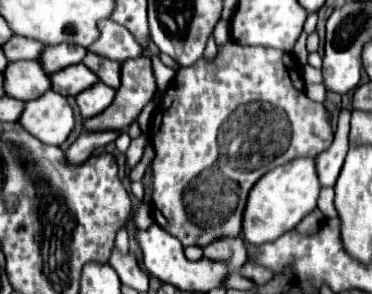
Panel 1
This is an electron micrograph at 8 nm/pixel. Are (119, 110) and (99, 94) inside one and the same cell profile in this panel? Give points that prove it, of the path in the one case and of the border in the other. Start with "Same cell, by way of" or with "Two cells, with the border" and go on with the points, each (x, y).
Two cells, with the border (85, 119), (97, 117), (98, 115), (101, 115), (106, 109), (108, 109), (108, 107), (112, 105), (114, 99), (116, 98), (117, 90)

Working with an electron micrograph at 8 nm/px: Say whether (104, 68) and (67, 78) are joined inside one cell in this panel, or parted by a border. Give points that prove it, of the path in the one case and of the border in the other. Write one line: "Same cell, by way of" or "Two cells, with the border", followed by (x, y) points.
Two cells, with the border (82, 63), (86, 65), (88, 69), (93, 70), (93, 72), (98, 76), (99, 82)

